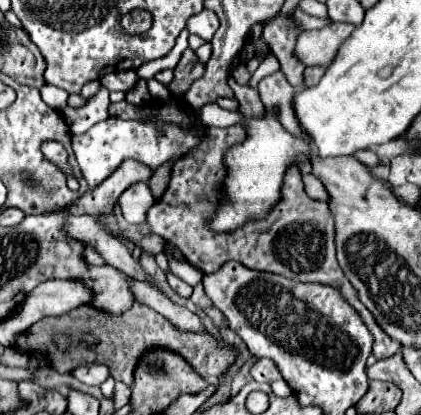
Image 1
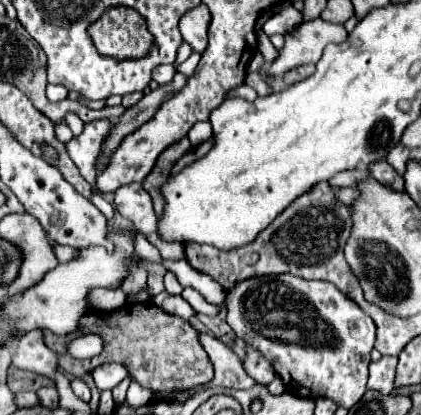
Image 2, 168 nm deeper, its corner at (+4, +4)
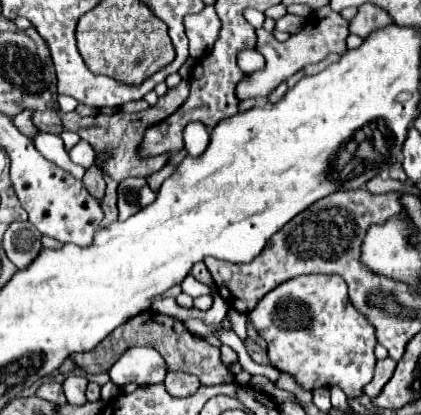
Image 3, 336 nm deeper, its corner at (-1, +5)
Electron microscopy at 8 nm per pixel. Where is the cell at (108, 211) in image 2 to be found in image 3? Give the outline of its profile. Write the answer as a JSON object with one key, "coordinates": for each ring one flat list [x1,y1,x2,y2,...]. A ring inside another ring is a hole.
{"coordinates":[[38,132,34,138,32,138,32,144,36,146,36,150,40,154,44,154,44,158,48,158,50,162,58,164,60,168,64,168,66,172,70,172,74,178,82,180,84,176,84,168,82,166,76,166,74,162,70,162,68,158,68,152,64,150,64,142,60,136,56,134,46,134,46,132]]}

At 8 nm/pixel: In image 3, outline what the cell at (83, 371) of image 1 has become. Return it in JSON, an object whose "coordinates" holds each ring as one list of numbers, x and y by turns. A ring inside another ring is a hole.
{"coordinates":[[130,348,110,368,110,380,116,386,130,382,158,384,166,378,166,362,154,348]]}

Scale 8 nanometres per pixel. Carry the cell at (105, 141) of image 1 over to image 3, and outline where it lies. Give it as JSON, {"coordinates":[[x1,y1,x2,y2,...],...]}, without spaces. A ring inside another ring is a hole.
{"coordinates":[[80,140,68,154,70,154,70,160,72,160,74,164,80,164,80,166,84,166,84,168,90,168,90,166,94,164,94,150,92,150,92,146,88,146,88,142,84,142,84,140]]}

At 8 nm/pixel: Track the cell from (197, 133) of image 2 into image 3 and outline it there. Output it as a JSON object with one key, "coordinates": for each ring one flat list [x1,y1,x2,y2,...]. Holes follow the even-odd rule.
{"coordinates":[[192,122,184,128,184,150,190,156,200,156,210,144,210,132,204,124]]}

